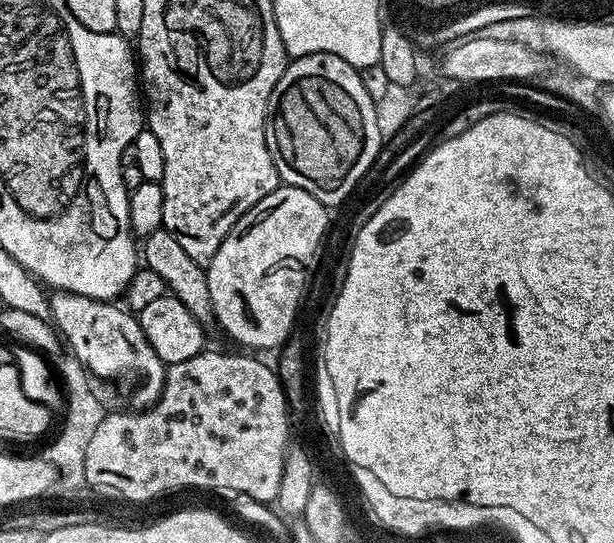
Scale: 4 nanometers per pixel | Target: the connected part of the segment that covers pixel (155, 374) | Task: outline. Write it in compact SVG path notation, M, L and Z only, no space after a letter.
M53 291L48 297L52 311L51 321L62 337L63 343L73 357L80 360L81 366L93 381L104 383L104 392L112 399L111 407L116 410L139 410L149 408L162 394L166 365L154 354L154 346L146 342L139 319L127 307L116 302L86 298L73 292Z

